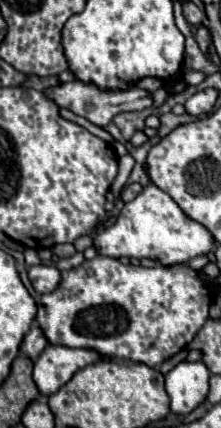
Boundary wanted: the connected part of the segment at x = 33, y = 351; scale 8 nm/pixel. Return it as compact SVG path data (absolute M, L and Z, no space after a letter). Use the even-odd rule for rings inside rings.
M34 325L34 327L24 335L22 345L20 345L20 351L22 351L28 359L36 361L38 355L42 353L42 349L44 349L46 345L48 345L48 341L44 339L44 335L40 335L40 327Z

